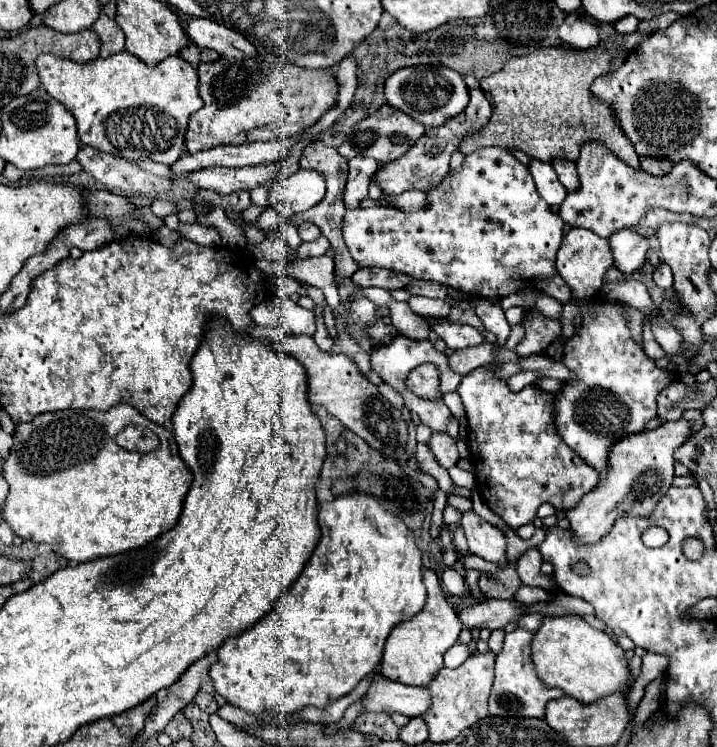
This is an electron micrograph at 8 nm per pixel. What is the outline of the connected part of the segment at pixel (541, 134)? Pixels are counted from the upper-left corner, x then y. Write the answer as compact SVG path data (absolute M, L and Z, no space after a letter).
M610 29L608 37L594 49L562 49L542 47L522 57L512 57L502 71L480 81L480 89L492 105L492 117L486 127L460 143L460 153L470 155L478 147L518 149L538 161L578 161L578 151L586 139L602 139L618 159L628 167L640 169L640 159L616 125L612 111L590 93L590 85L598 75L616 71L626 55L614 45L622 35Z

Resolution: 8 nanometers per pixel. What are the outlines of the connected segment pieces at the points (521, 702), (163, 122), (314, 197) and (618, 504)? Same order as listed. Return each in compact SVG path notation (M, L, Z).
M522 627L506 633L504 647L496 655L496 677L490 693L490 715L506 717L506 715L522 715L522 717L544 717L546 703L564 695L562 689L548 689L542 679L536 675L532 659L530 659L530 641L534 633Z
M128 51L114 53L106 59L98 57L90 63L74 63L70 59L46 53L38 55L36 71L44 89L74 115L78 137L84 145L96 147L98 151L106 151L128 161L152 159L156 163L172 165L174 159L184 153L184 135L190 115L204 105L198 95L196 71L178 55L164 59L158 67L148 67Z
M300 169L294 175L288 175L286 179L278 181L270 189L270 195L268 195L270 207L274 207L282 217L284 221L282 229L286 231L286 239L292 249L300 245L296 227L290 225L292 217L296 213L304 213L310 207L318 205L324 199L324 193L326 193L324 177L316 171L306 171L306 169Z
M680 419L674 423L664 423L652 431L640 431L638 435L628 435L610 447L610 475L606 483L598 483L588 495L582 497L576 509L568 511L570 529L578 545L598 543L610 529L616 519L622 515L650 515L658 499L670 489L674 479L674 449L680 447L690 431L688 421Z

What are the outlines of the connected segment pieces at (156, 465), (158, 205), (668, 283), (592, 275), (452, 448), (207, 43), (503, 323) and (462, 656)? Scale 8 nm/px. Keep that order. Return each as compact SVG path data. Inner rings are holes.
M116 405L112 407L110 411L58 411L58 413L42 413L38 417L34 417L34 421L30 423L20 423L16 425L16 431L12 433L14 437L14 447L10 451L10 455L6 457L4 461L4 479L10 483L10 493L6 497L6 503L4 503L4 509L2 509L2 517L4 521L12 527L12 531L22 537L22 539L30 539L34 543L48 543L52 545L52 549L62 555L64 559L68 561L76 561L76 563L82 563L82 561L92 561L92 559L98 559L98 557L108 557L108 555L120 555L120 553L126 553L130 549L138 549L138 547L144 547L148 545L150 541L154 541L158 535L170 531L176 523L178 523L178 517L182 513L182 503L184 503L184 497L190 489L190 483L192 483L192 473L188 469L188 465L182 461L180 453L178 453L178 445L176 445L176 439L172 435L172 431L168 431L166 427L162 425L156 425L154 421L148 421L146 417L142 417L142 413L138 409L134 409L132 405ZM126 425L144 425L144 427L150 427L158 439L160 439L160 447L152 453L132 453L132 451L126 451L122 447L116 445L114 437L120 433L120 429L124 429Z
M156 199L154 203L152 203L152 213L156 215L156 217L166 217L166 215L172 215L172 213L178 213L178 207L174 205L174 203L170 203L170 201L162 201L162 199Z
M660 263L654 273L652 273L652 279L654 283L660 287L660 289L670 289L672 287L672 271L666 263Z
M572 227L564 235L560 249L558 249L558 273L570 285L576 299L586 299L600 291L604 283L604 273L608 271L610 263L612 263L610 245L606 239L594 235L592 231L582 231L576 227Z
M432 433L430 447L432 447L434 455L436 455L436 461L444 469L450 469L460 459L458 449L456 449L456 439L452 439L448 433Z
M192 19L188 23L188 37L206 49L214 49L222 57L236 57L236 59L252 59L256 49L244 35L232 31L224 25L218 25L210 19Z
M482 299L476 305L476 315L482 319L484 327L496 335L498 347L504 347L508 335L510 335L510 325L504 317L504 311L500 307L498 299Z
M456 643L454 647L450 647L450 651L444 655L444 665L446 667L458 667L462 661L466 661L470 657L470 651L474 651L476 645L474 643L468 643L468 645L462 645L462 643Z

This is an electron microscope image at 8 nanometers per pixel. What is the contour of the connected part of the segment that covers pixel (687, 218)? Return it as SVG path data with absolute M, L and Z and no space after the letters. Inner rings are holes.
M650 209L646 215L642 215L642 219L632 227L634 231L638 231L638 235L644 235L644 237L654 237L656 235L656 229L660 223L666 223L666 221L682 221L682 223L692 223L694 217L690 213L670 213L666 209Z

